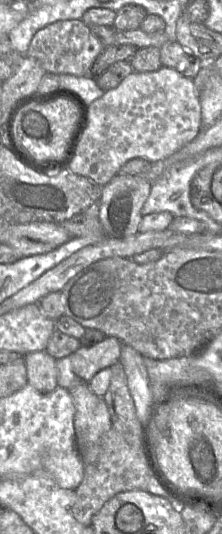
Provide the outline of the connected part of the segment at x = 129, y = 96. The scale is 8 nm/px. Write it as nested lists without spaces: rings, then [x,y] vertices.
[[[165,66],[152,72],[134,71],[116,88],[105,91],[103,96],[88,105],[88,124],[78,142],[69,170],[89,178],[99,187],[110,182],[130,160],[141,158],[151,163],[165,160],[202,131],[201,103],[193,79]]]

